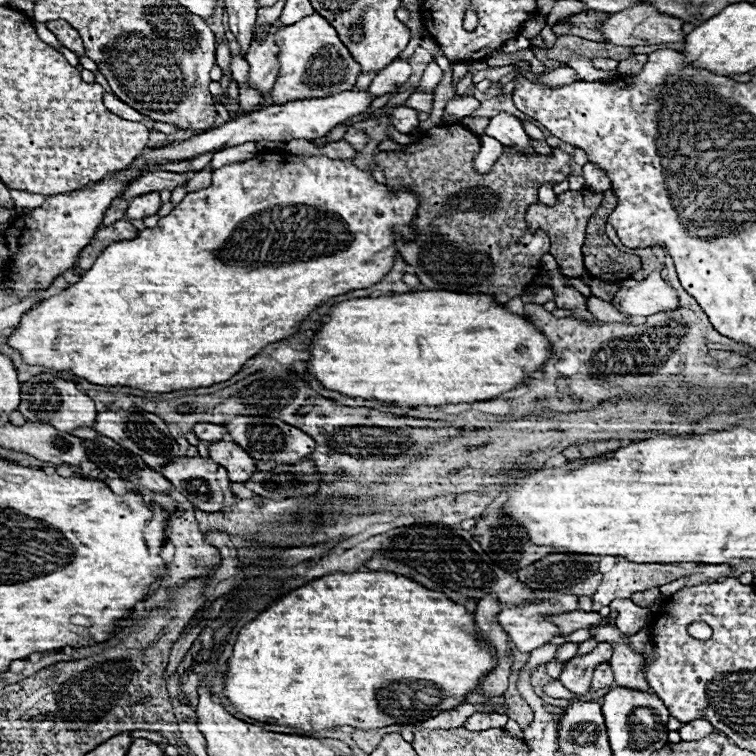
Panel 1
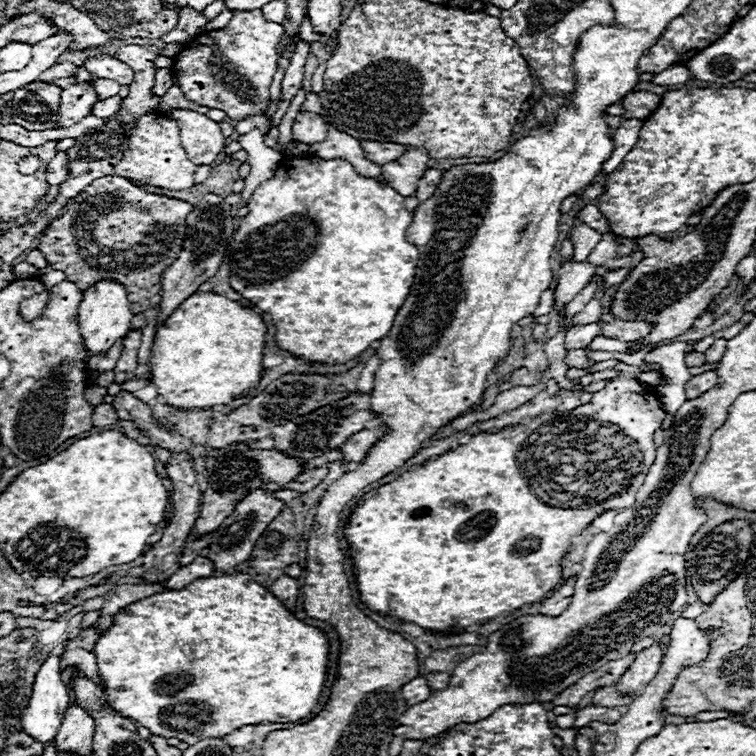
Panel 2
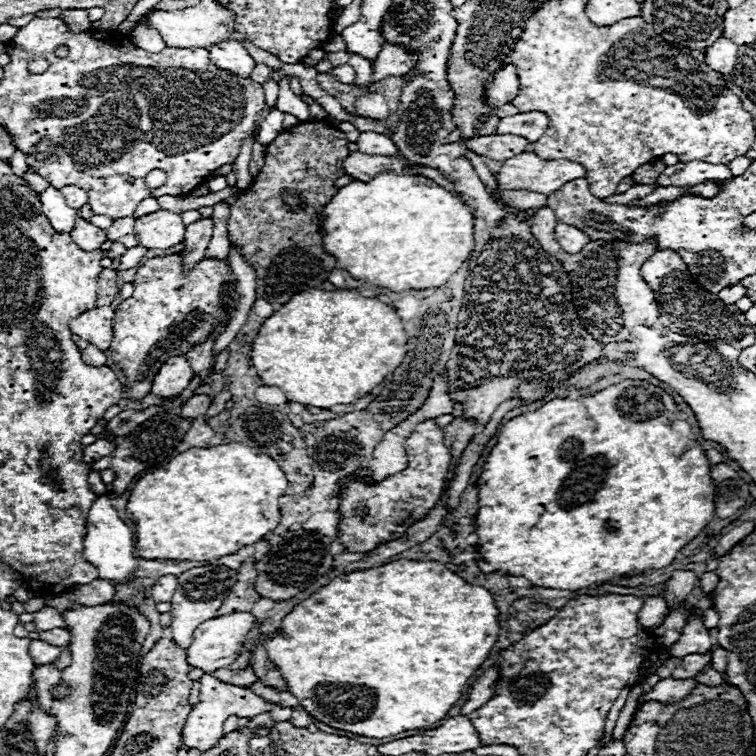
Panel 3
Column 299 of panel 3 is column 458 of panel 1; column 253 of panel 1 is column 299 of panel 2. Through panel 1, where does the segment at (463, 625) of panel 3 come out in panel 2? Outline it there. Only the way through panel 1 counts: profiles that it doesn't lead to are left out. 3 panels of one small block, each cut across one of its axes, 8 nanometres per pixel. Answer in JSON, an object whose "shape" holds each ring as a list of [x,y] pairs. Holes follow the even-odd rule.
{"shape":[[[220,574],[210,578],[200,578],[188,584],[182,590],[164,590],[162,596],[148,596],[138,602],[128,604],[120,612],[114,614],[112,626],[100,634],[94,644],[96,666],[102,678],[102,692],[106,696],[106,704],[120,716],[130,718],[132,722],[148,728],[152,734],[162,738],[178,738],[186,744],[196,744],[204,738],[222,738],[232,730],[238,730],[246,724],[260,724],[260,722],[296,722],[310,714],[316,706],[320,692],[326,680],[326,664],[328,664],[328,638],[314,626],[300,622],[292,612],[284,608],[284,604],[272,596],[264,586],[260,586],[250,574]]]}

